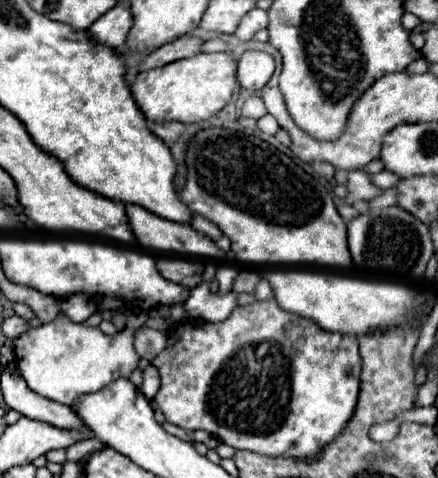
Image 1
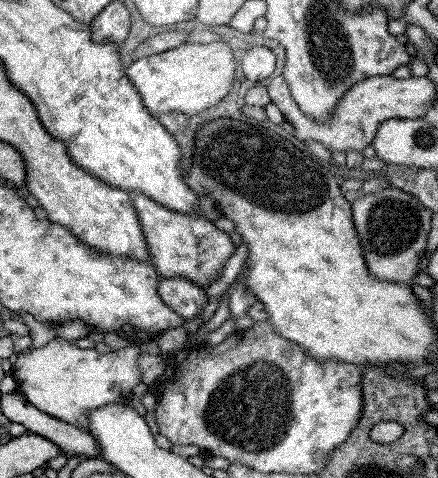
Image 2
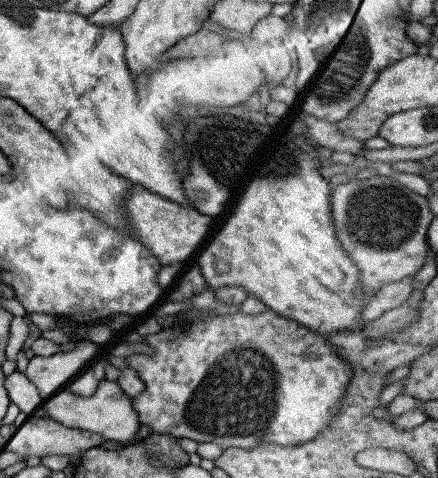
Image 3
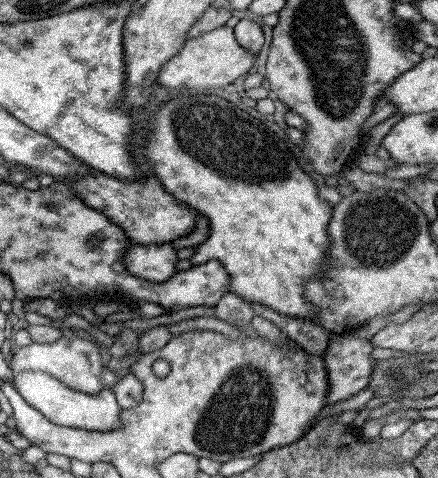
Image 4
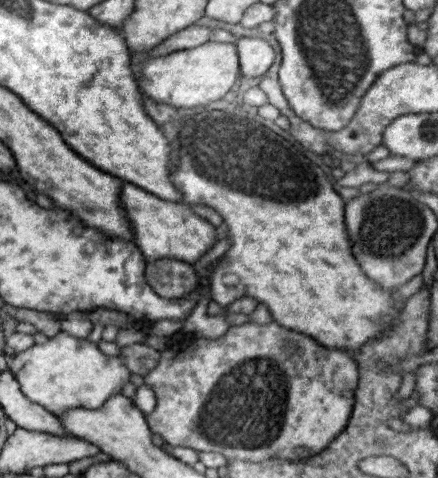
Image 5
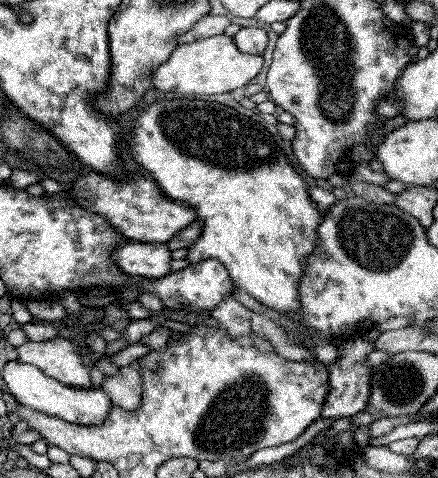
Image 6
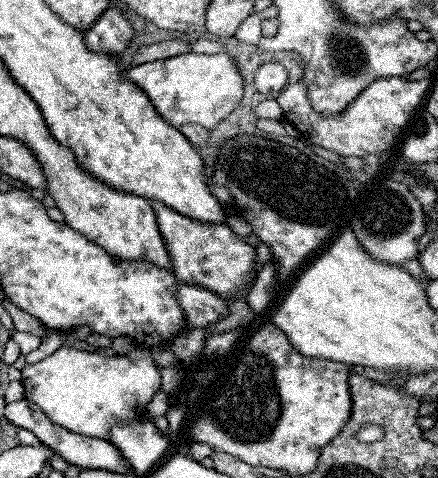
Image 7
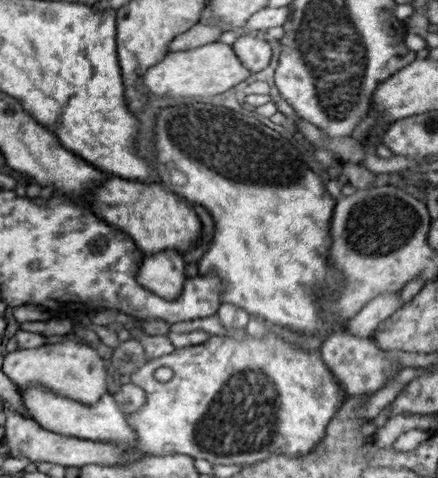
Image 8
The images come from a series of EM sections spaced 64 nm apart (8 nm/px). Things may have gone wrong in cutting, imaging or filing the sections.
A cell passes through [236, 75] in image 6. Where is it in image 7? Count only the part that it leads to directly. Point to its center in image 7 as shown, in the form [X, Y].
[196, 89]

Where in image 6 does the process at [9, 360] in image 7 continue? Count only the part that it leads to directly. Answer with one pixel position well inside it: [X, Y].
[36, 333]

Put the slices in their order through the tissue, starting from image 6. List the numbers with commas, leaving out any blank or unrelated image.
6, 4, 8, 3, 5, 1, 2, 7

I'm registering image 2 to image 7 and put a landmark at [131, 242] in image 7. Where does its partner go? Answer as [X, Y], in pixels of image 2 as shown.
[119, 241]

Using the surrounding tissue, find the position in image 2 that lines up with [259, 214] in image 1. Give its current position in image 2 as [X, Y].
[264, 200]

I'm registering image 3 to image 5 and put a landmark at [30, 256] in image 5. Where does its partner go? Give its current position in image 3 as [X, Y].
[48, 263]

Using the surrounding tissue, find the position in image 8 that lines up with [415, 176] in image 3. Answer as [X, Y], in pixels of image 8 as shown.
[420, 184]

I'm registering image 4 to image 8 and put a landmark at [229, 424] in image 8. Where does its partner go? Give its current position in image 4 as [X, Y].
[228, 421]

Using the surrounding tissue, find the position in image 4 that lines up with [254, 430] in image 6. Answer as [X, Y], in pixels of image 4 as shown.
[252, 430]

